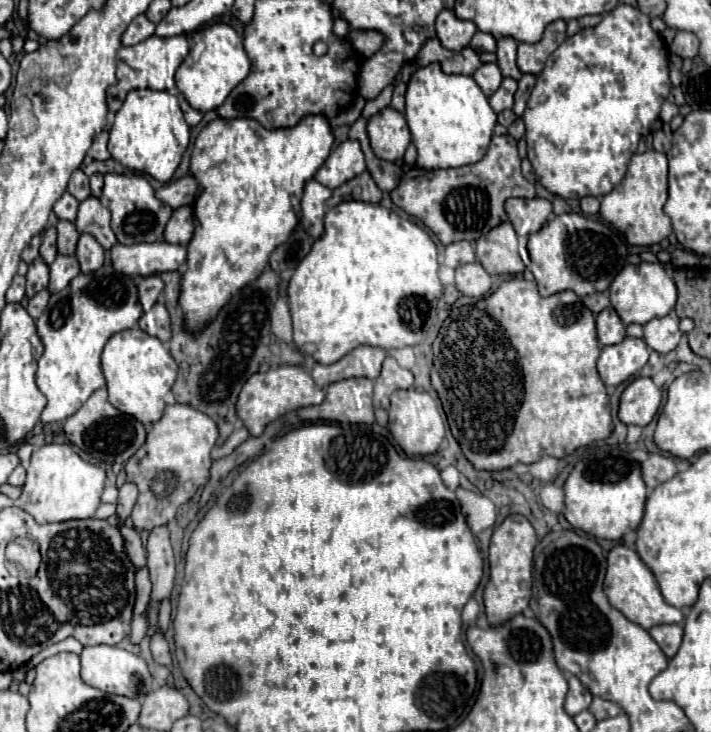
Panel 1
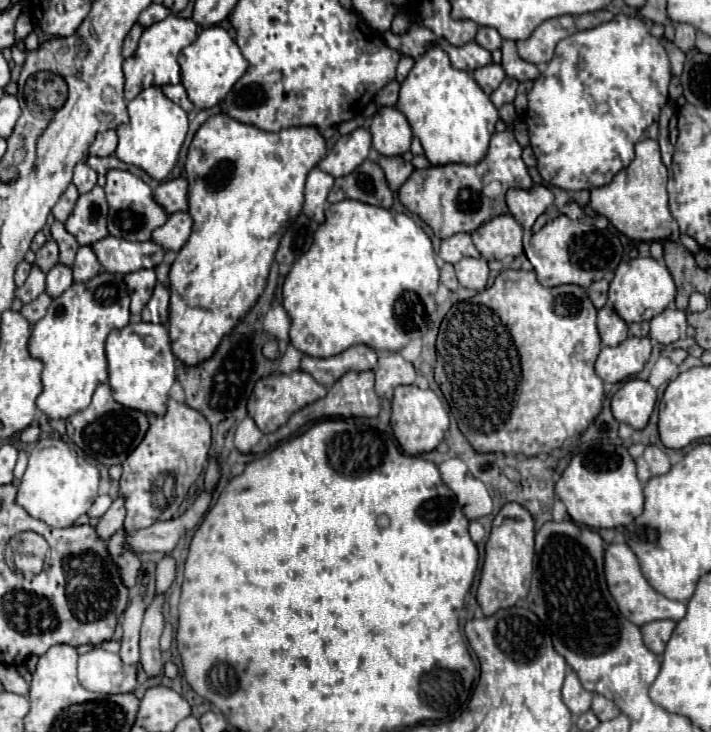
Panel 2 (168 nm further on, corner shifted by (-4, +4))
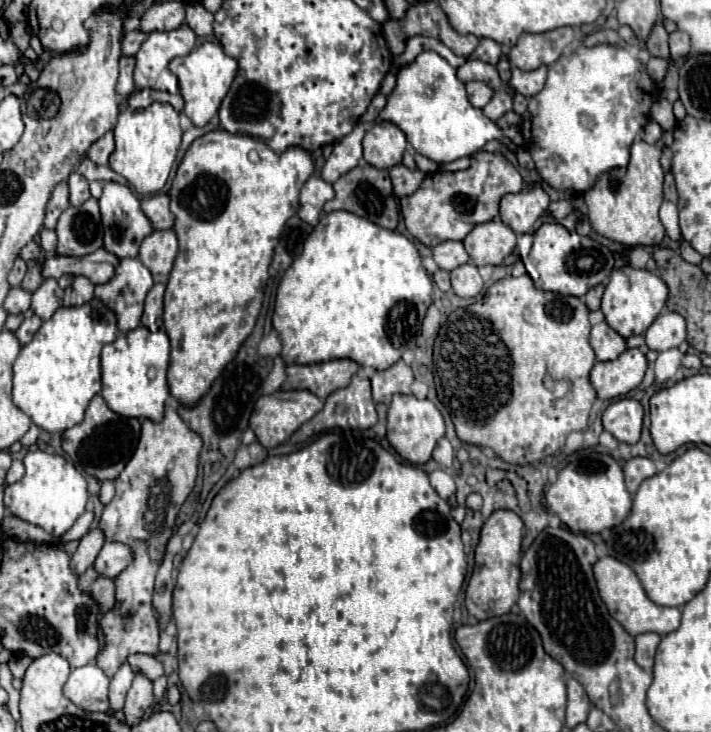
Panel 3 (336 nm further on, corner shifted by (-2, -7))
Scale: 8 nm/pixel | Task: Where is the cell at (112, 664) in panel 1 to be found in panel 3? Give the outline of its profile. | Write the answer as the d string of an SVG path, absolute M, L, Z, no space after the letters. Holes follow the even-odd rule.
M95 663L73 669L63 687L63 695L85 711L107 711L107 691L109 677Z

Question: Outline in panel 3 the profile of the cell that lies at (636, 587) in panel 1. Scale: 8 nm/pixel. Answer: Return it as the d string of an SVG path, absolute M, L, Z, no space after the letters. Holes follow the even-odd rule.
M603 557L595 563L593 567L593 573L595 573L595 581L597 581L597 589L599 589L599 595L603 599L603 603L607 605L607 611L613 615L613 619L617 619L623 629L629 633L629 635L639 635L639 633L659 633L659 635L667 635L669 631L675 631L679 627L679 619L681 619L681 611L677 607L661 607L661 605L655 605L643 591L635 571L613 559L613 557Z

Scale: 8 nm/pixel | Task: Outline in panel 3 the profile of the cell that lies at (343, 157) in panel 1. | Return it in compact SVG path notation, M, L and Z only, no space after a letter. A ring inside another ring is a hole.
M357 123L353 127L353 131L349 135L345 135L345 139L341 139L333 145L333 153L329 155L329 159L325 161L323 171L321 171L321 177L327 183L335 183L341 175L345 175L353 167L357 167L357 163L363 157L363 149L361 149L363 135L365 135L365 125Z

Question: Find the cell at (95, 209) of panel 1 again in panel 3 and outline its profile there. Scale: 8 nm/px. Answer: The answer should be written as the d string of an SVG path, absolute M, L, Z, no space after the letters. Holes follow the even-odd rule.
M97 199L85 201L81 207L69 207L59 215L57 227L57 255L83 257L103 245L103 227Z

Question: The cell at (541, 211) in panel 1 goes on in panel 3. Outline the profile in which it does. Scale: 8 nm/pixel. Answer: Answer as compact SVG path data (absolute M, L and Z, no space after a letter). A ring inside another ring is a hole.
M531 185L521 193L505 195L499 205L499 217L515 233L527 233L547 207L549 195L541 189L541 185Z

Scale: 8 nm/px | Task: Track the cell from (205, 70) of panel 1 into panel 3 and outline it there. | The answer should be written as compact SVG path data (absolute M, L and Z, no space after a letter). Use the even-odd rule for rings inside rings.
M205 41L197 49L193 49L189 55L173 59L173 63L169 63L169 71L179 79L179 91L185 101L183 113L191 119L193 125L203 127L217 113L221 99L227 95L227 91L233 83L233 75L237 73L237 61L233 57L225 55L225 51L219 43Z

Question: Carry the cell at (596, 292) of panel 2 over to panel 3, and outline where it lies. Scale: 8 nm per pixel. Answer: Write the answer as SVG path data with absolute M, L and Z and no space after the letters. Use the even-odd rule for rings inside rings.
M597 285L597 287L593 287L593 289L587 291L587 295L585 295L585 305L587 305L591 311L597 311L597 309L599 309L603 289L605 289L605 285Z

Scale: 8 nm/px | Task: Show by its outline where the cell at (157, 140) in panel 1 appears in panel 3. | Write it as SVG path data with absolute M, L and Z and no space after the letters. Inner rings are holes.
M153 103L141 111L121 111L115 125L115 151L109 157L109 167L123 175L139 195L153 195L167 183L181 145L179 113L169 103Z

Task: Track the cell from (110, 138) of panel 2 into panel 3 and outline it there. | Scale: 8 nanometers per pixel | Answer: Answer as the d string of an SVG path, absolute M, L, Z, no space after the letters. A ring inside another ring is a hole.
M107 131L99 141L95 141L89 151L87 151L87 157L91 161L95 161L97 165L107 165L109 163L109 155L113 153L115 149L115 141L113 141L113 131Z

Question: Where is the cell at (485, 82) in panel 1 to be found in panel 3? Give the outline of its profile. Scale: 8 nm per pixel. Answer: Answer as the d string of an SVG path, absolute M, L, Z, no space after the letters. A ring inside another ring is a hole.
M469 81L465 83L467 87L467 95L469 95L469 103L473 107L485 107L485 103L489 103L489 99L493 97L493 89L481 81Z

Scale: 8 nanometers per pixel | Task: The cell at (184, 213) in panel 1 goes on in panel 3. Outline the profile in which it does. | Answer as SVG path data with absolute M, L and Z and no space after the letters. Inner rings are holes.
M173 229L153 231L147 235L139 249L139 259L153 275L169 275L177 255L177 235Z

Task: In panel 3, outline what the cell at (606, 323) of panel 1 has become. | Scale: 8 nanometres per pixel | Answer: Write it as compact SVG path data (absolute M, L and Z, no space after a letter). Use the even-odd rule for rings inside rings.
M605 321L593 325L591 347L597 355L597 361L613 361L627 349L625 339L621 335L617 335Z

